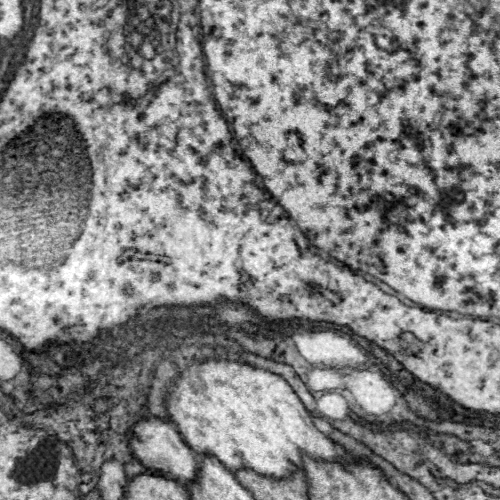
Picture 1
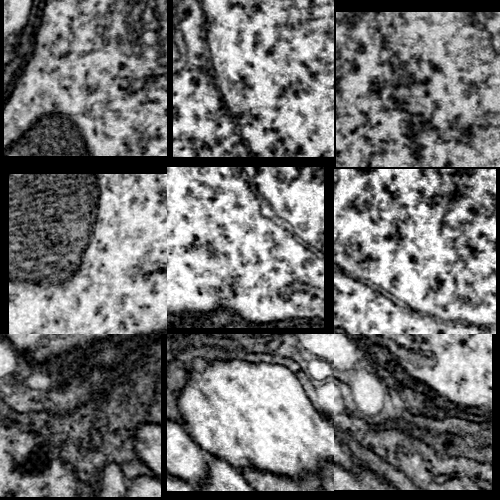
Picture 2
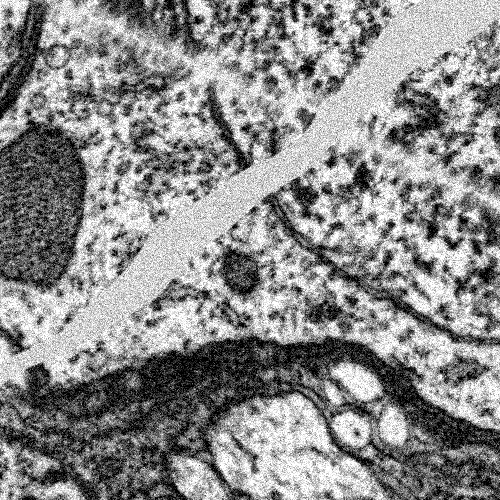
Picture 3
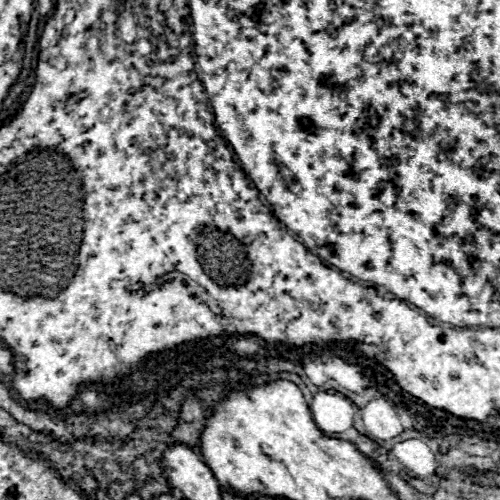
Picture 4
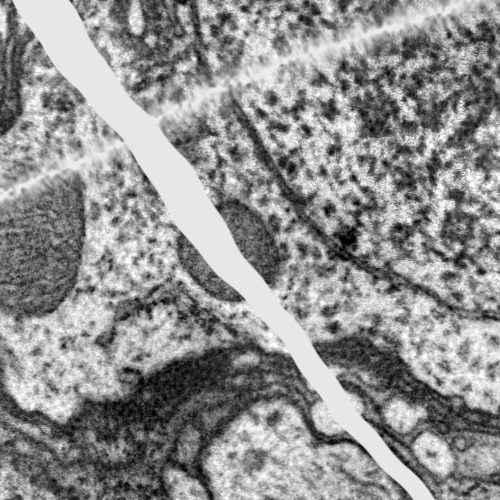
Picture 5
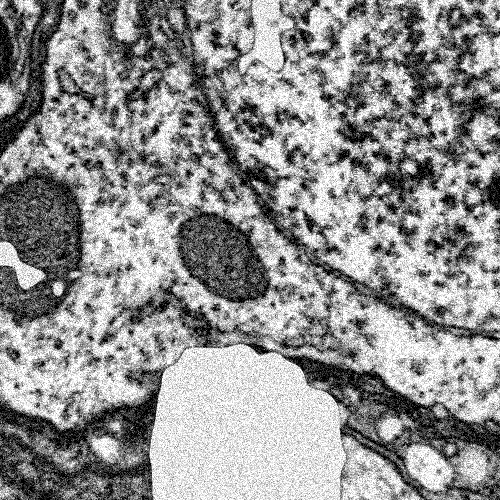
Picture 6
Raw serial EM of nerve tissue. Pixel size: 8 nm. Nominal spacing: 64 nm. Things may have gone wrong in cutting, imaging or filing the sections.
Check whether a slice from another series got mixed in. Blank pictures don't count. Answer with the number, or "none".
none

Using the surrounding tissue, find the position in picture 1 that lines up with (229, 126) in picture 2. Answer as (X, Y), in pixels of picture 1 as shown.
(223, 137)

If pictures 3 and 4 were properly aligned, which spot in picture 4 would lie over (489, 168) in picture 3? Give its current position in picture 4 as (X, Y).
(489, 162)

